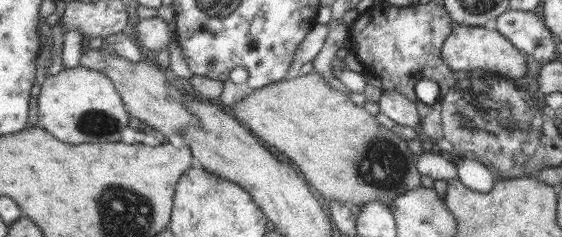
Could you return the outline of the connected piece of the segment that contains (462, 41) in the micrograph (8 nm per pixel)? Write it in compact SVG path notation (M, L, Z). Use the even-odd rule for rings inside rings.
M458 25L453 28L441 46L441 58L450 70L490 70L498 76L515 81L522 80L527 72L524 56L518 52L517 47L496 29L488 30L483 26Z

